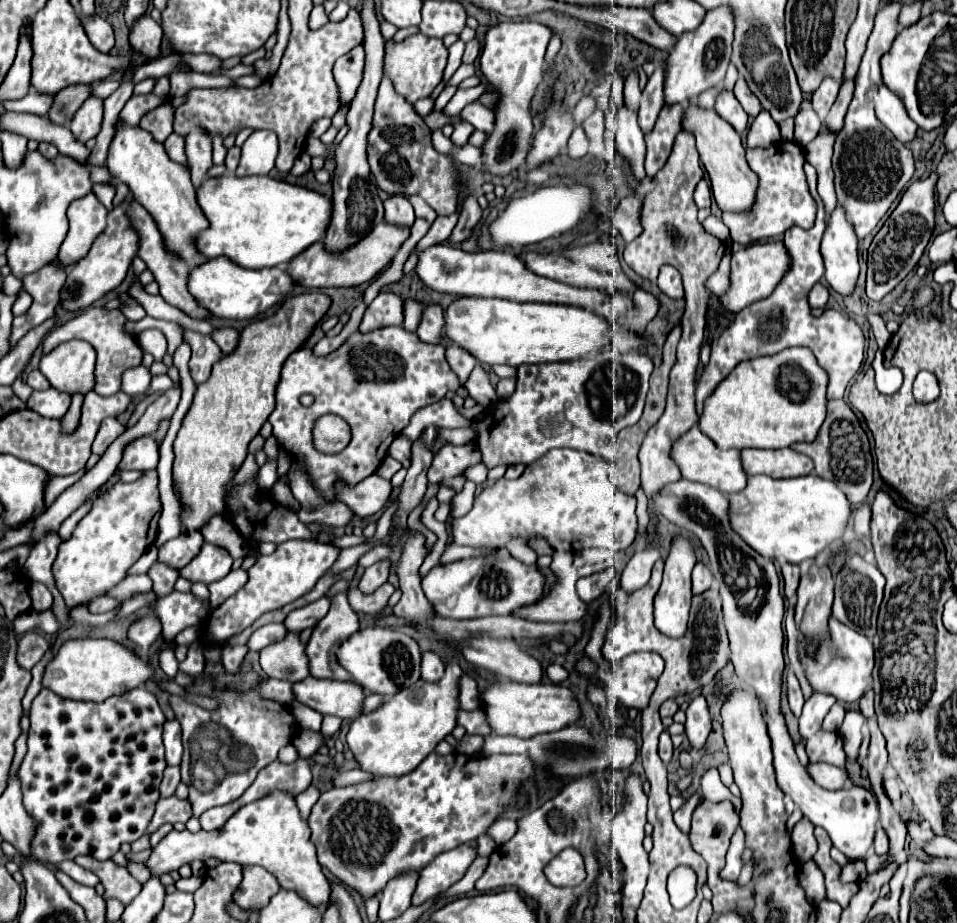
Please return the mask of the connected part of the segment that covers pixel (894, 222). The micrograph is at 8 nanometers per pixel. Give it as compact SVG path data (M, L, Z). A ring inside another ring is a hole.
M931 172L925 180L915 180L903 194L899 206L891 212L883 228L877 232L869 246L869 270L867 270L867 296L871 300L881 300L889 294L919 262L923 256L931 234L935 230L935 196L937 174Z

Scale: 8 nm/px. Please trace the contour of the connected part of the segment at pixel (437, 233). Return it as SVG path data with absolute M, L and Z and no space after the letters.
M451 214L451 216L437 216L435 222L433 222L433 226L429 228L429 232L425 234L425 238L419 240L417 250L425 250L425 248L429 248L431 244L445 242L445 240L451 236L455 224L457 224L457 214Z

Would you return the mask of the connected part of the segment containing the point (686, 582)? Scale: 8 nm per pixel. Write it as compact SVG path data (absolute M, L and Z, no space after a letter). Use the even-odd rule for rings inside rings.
M675 536L673 542L671 542L669 556L665 560L663 584L661 584L661 588L655 596L655 626L671 638L679 638L687 630L689 604L691 604L691 596L693 596L691 594L691 570L693 570L695 562L697 562L697 558L695 558L693 544L683 536Z

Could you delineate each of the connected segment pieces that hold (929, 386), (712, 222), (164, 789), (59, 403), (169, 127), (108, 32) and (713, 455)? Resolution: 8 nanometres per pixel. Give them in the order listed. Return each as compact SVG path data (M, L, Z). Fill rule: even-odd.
M921 370L913 382L913 396L921 404L937 400L939 398L939 382L937 382L935 374Z
M709 216L705 222L703 222L705 230L713 236L717 236L719 240L725 240L727 244L731 244L731 236L729 236L729 228L725 226L725 222L721 218L715 218L715 216Z
M167 766L165 768L165 778L161 782L161 796L173 796L177 786L179 786L179 766Z
M51 386L47 390L33 392L31 398L27 400L27 406L45 418L61 418L61 416L65 416L69 402L71 402L71 398L65 396L65 392L57 392L57 388Z
M167 100L165 104L153 108L153 112L147 112L147 114L141 118L139 126L141 126L143 130L151 132L157 142L165 142L167 136L173 132L173 116L175 116L175 108L173 108L173 104Z
M79 14L79 20L81 20L81 24L83 24L83 28L85 28L85 34L89 36L91 44L93 44L97 50L109 52L109 50L113 48L115 44L115 34L113 28L111 28L111 24L109 24L105 18L95 16L95 14L91 14L91 16Z
M693 426L681 440L677 440L677 444L671 450L671 456L679 464L683 478L707 484L723 494L741 492L741 488L745 488L747 484L747 472L741 468L739 450L719 450L717 444L713 444L713 440L699 430L699 426Z

